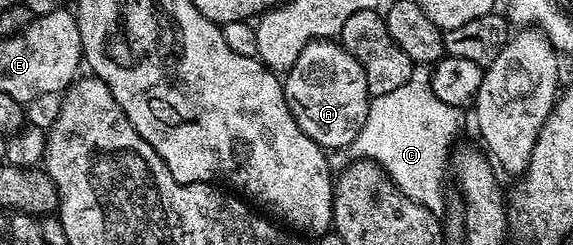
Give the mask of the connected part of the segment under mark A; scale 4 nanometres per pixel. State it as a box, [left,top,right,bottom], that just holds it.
[282,38,371,150]

